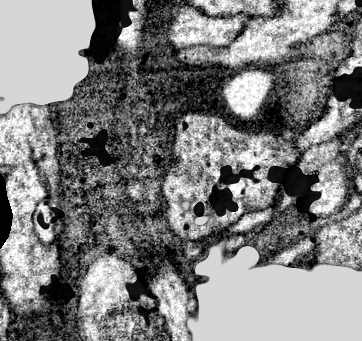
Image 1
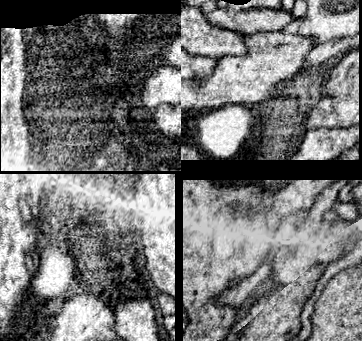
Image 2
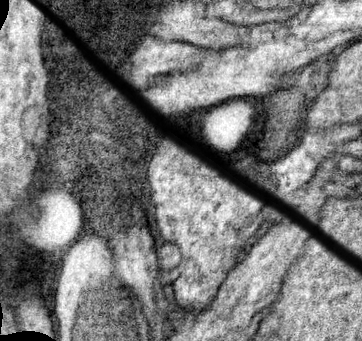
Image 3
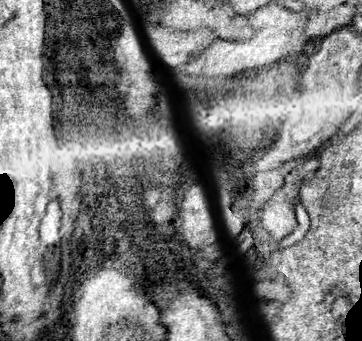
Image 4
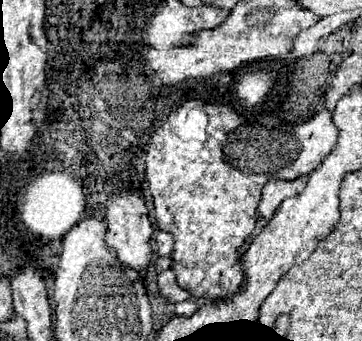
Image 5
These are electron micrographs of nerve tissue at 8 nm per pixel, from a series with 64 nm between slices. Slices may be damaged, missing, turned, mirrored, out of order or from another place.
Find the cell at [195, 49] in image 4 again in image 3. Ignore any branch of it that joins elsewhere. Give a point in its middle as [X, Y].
[151, 57]

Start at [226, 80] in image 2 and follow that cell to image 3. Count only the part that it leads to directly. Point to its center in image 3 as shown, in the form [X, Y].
[250, 69]

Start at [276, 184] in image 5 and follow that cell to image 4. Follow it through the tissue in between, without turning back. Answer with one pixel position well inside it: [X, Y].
[279, 219]

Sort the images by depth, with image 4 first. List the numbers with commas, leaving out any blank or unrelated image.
4, 1, 2, 3, 5

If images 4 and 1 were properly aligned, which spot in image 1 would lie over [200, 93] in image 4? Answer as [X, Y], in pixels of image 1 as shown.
[264, 64]

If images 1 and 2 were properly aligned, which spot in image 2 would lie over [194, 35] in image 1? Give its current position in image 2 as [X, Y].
[180, 92]

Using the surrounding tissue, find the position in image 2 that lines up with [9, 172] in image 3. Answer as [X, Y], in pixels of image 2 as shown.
[3, 224]

